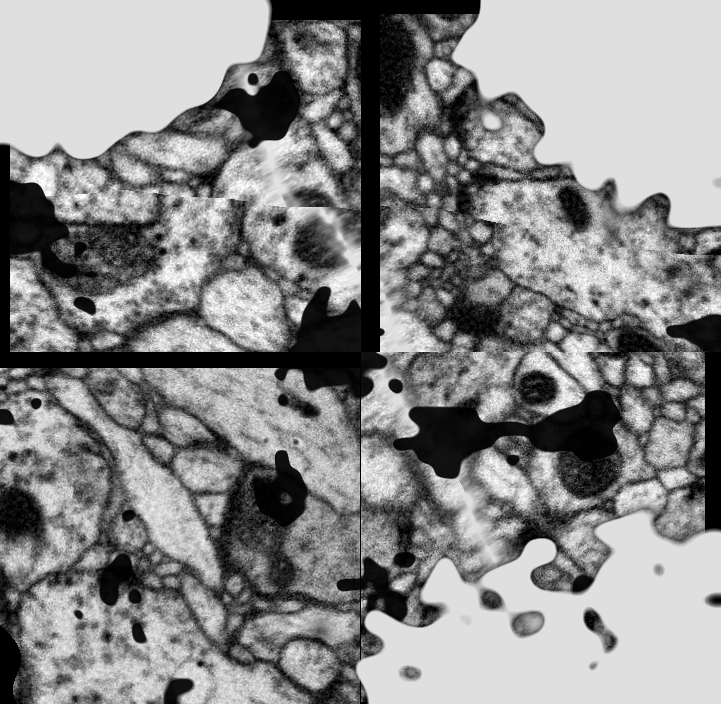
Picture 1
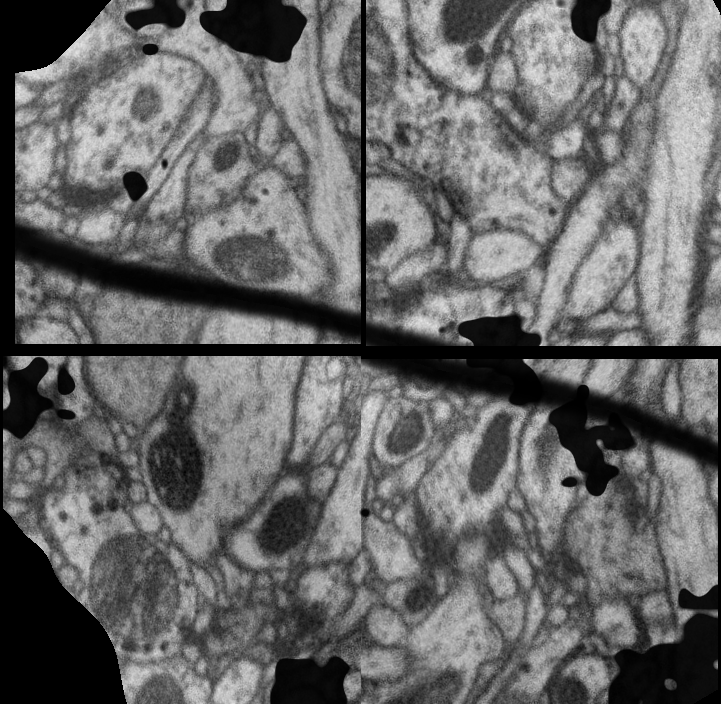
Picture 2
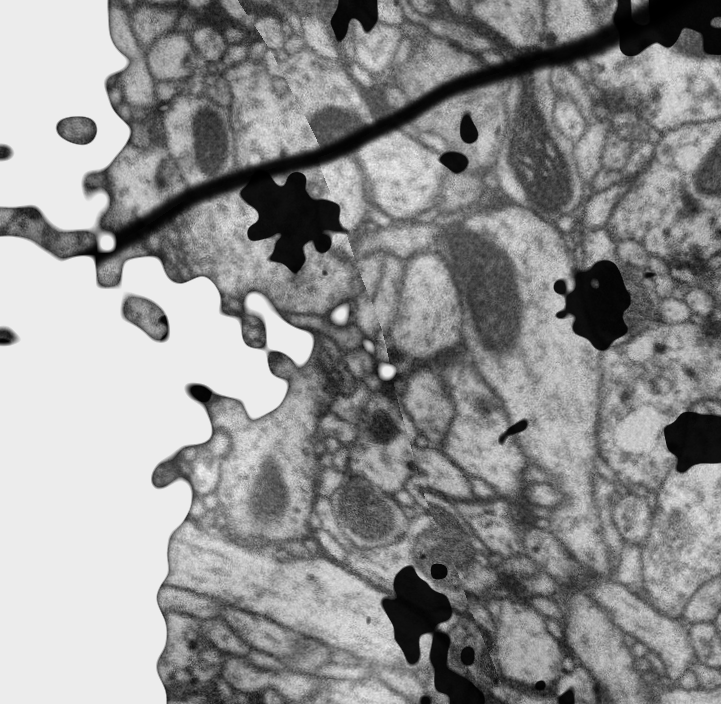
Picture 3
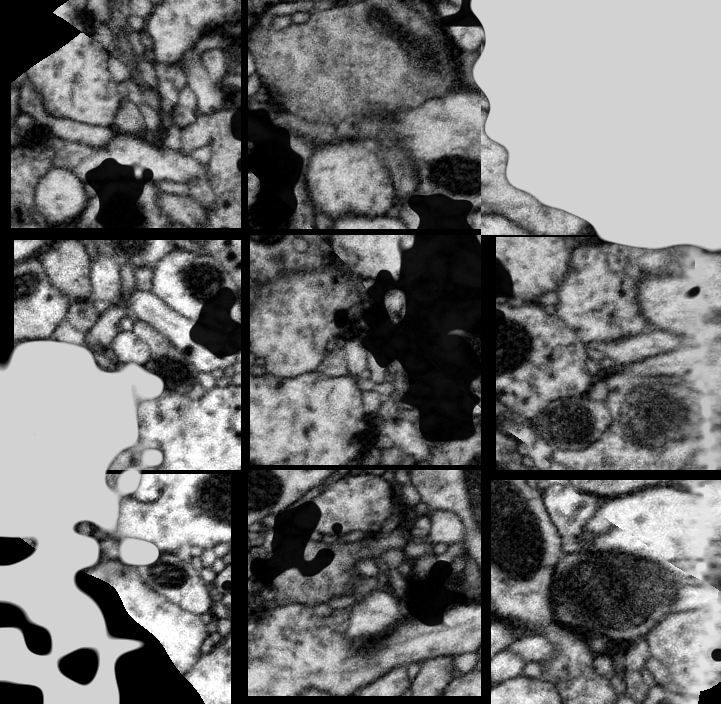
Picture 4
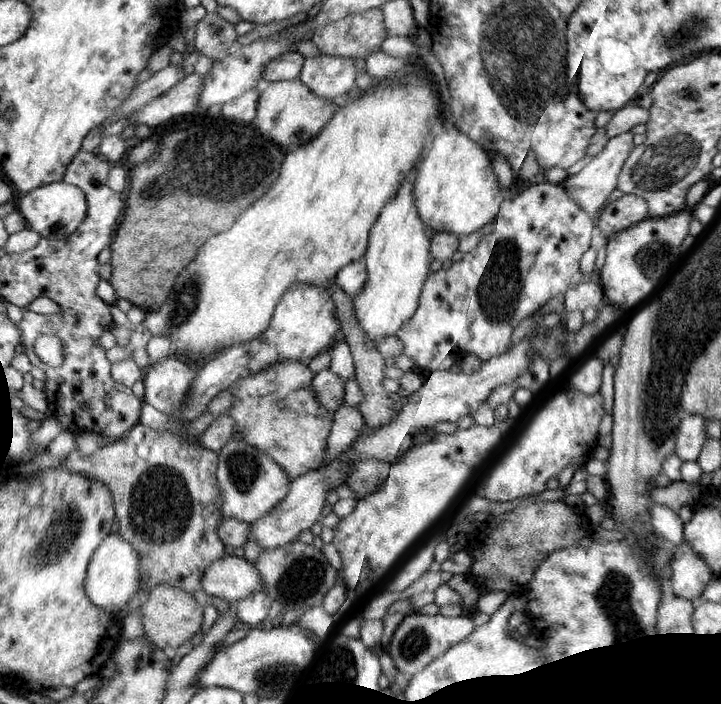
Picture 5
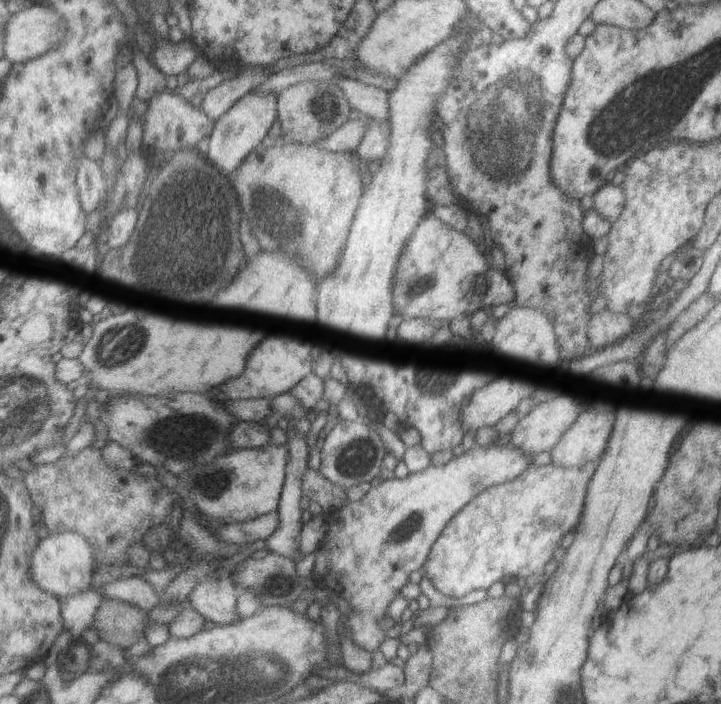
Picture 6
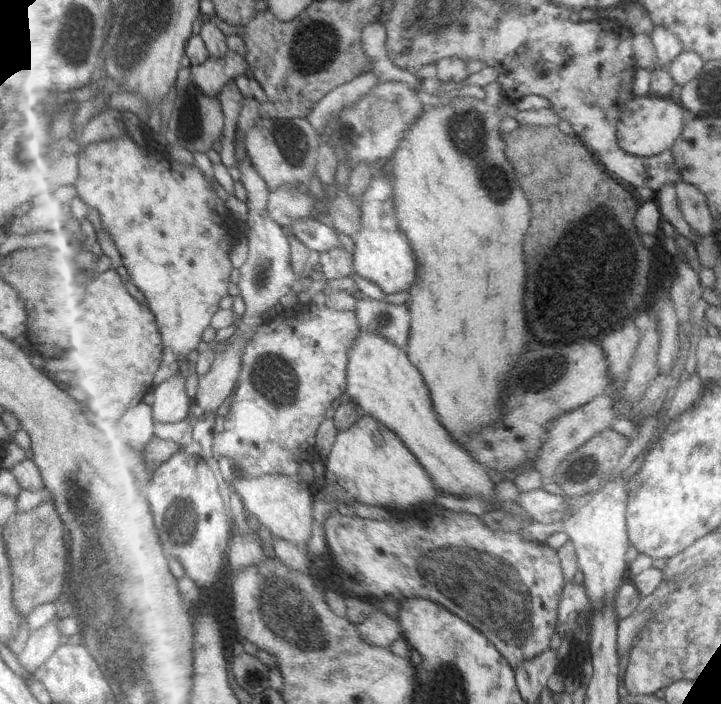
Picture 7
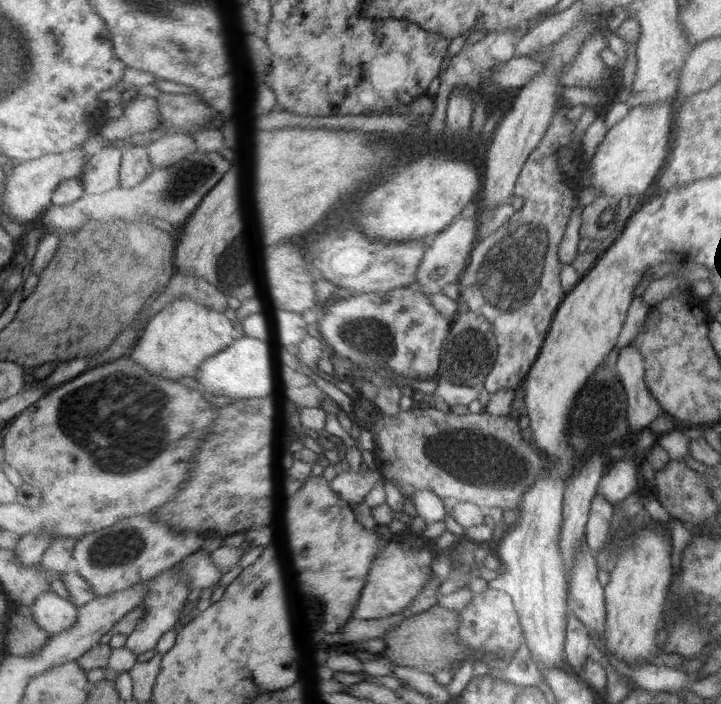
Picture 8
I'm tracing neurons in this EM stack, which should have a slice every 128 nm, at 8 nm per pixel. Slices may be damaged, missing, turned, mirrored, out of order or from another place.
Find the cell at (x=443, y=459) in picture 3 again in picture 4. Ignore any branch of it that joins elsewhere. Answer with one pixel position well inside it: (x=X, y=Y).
(x=630, y=349)

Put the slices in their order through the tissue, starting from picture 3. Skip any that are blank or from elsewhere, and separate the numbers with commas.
3, 8, 4, 1, 5, 7, 6, 2

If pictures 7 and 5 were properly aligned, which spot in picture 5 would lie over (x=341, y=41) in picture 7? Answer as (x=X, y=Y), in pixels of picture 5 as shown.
(x=145, y=474)

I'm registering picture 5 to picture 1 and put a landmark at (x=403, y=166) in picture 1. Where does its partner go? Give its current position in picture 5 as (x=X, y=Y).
(x=539, y=362)

